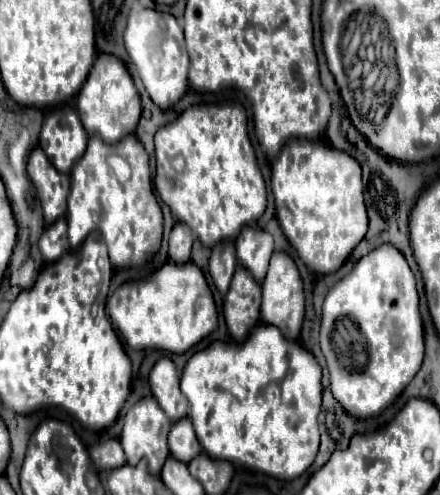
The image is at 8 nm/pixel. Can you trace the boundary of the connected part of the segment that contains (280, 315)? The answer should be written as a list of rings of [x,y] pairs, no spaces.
[[[275,252],[273,260],[269,262],[269,272],[261,284],[263,288],[263,302],[261,302],[261,320],[265,324],[277,326],[287,340],[297,340],[299,330],[303,324],[303,312],[305,312],[305,300],[303,300],[303,282],[299,276],[299,270],[291,256],[285,252]]]

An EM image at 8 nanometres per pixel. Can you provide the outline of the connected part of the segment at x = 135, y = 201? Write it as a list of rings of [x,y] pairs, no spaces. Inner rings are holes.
[[[135,134],[125,136],[125,140],[119,140],[117,144],[105,144],[99,136],[91,136],[85,156],[73,166],[71,192],[67,202],[69,202],[67,212],[69,244],[73,248],[77,248],[89,232],[97,230],[103,234],[103,240],[109,248],[111,264],[117,268],[127,268],[131,264],[143,264],[161,246],[163,214],[151,186],[149,156]],[[113,154],[127,160],[131,168],[129,180],[125,182],[117,180],[109,164],[109,158]]]

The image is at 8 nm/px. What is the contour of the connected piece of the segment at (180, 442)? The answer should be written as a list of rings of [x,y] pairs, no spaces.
[[[189,418],[177,420],[177,424],[171,426],[169,450],[171,450],[171,456],[181,462],[189,462],[193,456],[201,452],[201,444],[193,432],[193,424]]]

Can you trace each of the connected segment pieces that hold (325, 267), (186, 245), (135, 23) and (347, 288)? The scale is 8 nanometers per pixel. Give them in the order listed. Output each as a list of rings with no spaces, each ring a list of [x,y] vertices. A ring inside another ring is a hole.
[[[289,140],[271,168],[271,190],[281,230],[303,264],[319,274],[339,270],[367,232],[359,162],[319,140]]]
[[[177,222],[169,234],[169,258],[173,262],[189,262],[191,260],[191,246],[193,246],[193,232],[187,224]]]
[[[133,8],[127,20],[125,48],[151,100],[163,110],[171,108],[187,90],[187,70],[189,70],[189,56],[185,50],[183,28],[175,20],[175,16],[153,8]]]
[[[381,244],[327,292],[321,314],[321,350],[331,376],[331,392],[353,418],[379,414],[413,380],[423,362],[423,322],[415,274],[397,248]]]

